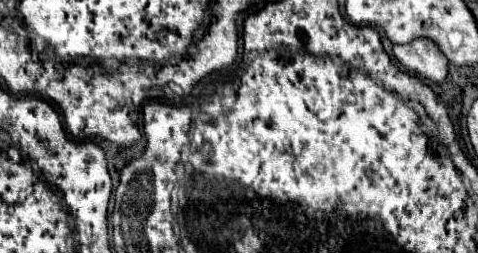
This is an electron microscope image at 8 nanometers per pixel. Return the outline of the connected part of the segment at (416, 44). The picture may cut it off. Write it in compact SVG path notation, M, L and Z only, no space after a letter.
M416 38L408 44L396 44L394 56L408 72L424 76L428 80L442 82L448 74L448 60L442 54L440 46L430 38Z

